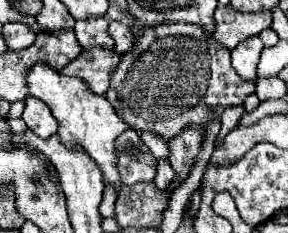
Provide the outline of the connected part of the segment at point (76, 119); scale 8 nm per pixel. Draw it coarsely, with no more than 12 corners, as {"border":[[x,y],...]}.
{"border":[[47,64],[27,74],[29,94],[59,122],[119,192],[115,140],[129,126],[107,98]]}

